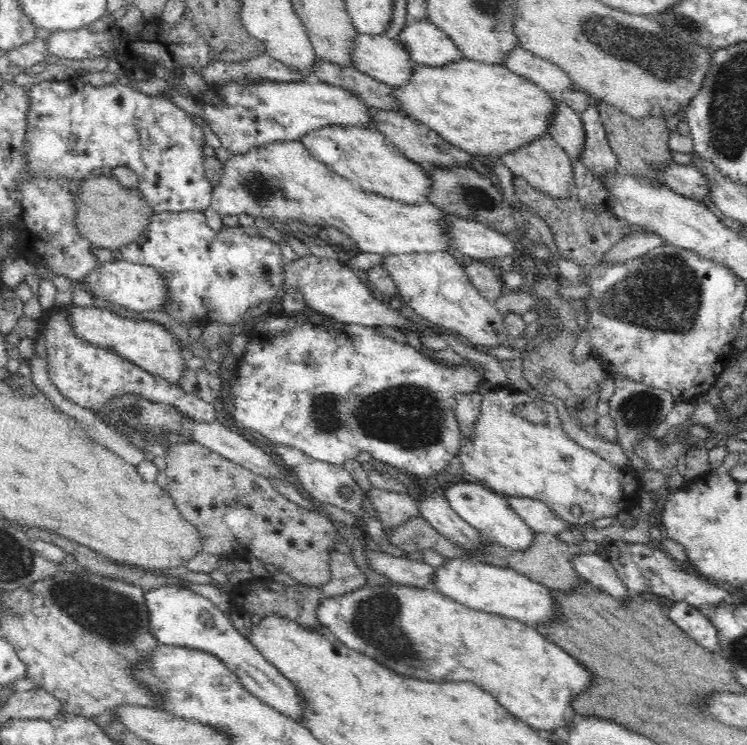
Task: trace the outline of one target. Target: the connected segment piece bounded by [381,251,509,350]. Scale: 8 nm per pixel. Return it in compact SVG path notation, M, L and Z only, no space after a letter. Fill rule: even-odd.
M448 251L389 254L385 256L381 266L396 285L396 303L406 302L416 314L420 314L428 322L443 326L480 350L491 346L506 346L509 336L504 316L500 316L492 301L479 293L464 267Z

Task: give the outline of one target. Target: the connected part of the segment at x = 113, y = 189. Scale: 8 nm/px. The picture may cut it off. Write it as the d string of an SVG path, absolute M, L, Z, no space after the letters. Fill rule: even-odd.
M87 176L79 186L79 193L75 200L77 213L75 214L75 227L78 232L91 242L96 248L107 248L111 251L134 242L142 233L145 233L153 208L139 188L130 190L122 186L113 176L99 177Z

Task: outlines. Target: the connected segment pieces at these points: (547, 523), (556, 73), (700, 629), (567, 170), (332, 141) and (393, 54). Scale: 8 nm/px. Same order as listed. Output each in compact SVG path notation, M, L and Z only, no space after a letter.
M511 497L508 498L508 503L535 533L558 535L563 530L584 528L583 526L577 526L576 524L562 520L544 502L535 499Z
M514 47L505 56L503 65L550 94L576 89L568 74L557 64L540 58L522 47Z
M677 602L666 610L670 620L681 628L698 645L710 652L722 653L718 631L710 619L691 604Z
M549 134L535 138L530 144L520 146L514 152L502 154L500 159L514 176L522 178L533 190L538 189L551 197L560 198L576 193L571 158Z
M332 125L311 130L301 141L317 161L331 166L336 174L360 185L362 190L391 198L407 205L428 202L431 180L424 166L400 155L393 142L378 130L360 126Z
M358 33L353 41L350 60L360 72L392 88L410 80L415 63L396 38Z

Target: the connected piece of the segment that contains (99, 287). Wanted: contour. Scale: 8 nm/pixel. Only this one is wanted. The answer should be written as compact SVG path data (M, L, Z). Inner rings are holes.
M119 258L112 262L98 263L97 267L89 274L86 280L82 280L92 289L89 293L95 297L102 298L112 304L124 306L128 310L136 312L144 311L167 311L165 308L169 305L169 290L162 275L151 266L134 264Z

